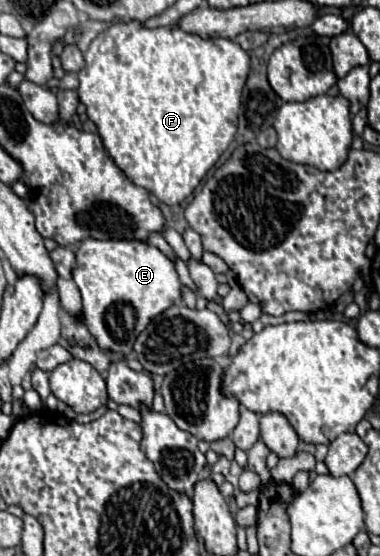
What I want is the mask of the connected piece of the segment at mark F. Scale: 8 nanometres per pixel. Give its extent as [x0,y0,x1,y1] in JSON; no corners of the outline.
[78,21,250,205]

